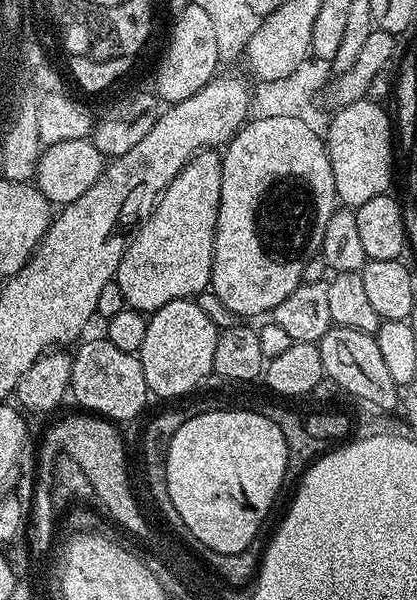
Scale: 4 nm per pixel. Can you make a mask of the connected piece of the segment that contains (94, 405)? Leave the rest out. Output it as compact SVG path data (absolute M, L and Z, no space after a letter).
M104 336L85 342L77 347L78 351L73 351L70 360L72 372L69 393L72 398L74 394L83 411L115 424L132 421L145 408L146 398L148 399L142 362L137 354L120 352L120 348L116 348L116 344L112 344Z

